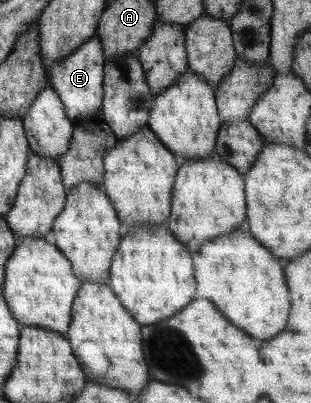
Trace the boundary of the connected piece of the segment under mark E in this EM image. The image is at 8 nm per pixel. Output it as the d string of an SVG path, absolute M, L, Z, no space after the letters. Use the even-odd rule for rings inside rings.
M94 33L90 39L77 47L71 54L60 59L58 63L52 63L50 68L50 84L52 89L58 95L58 99L64 105L67 118L77 126L83 120L100 113L102 107L102 85L104 80L104 56L100 45L98 35Z

